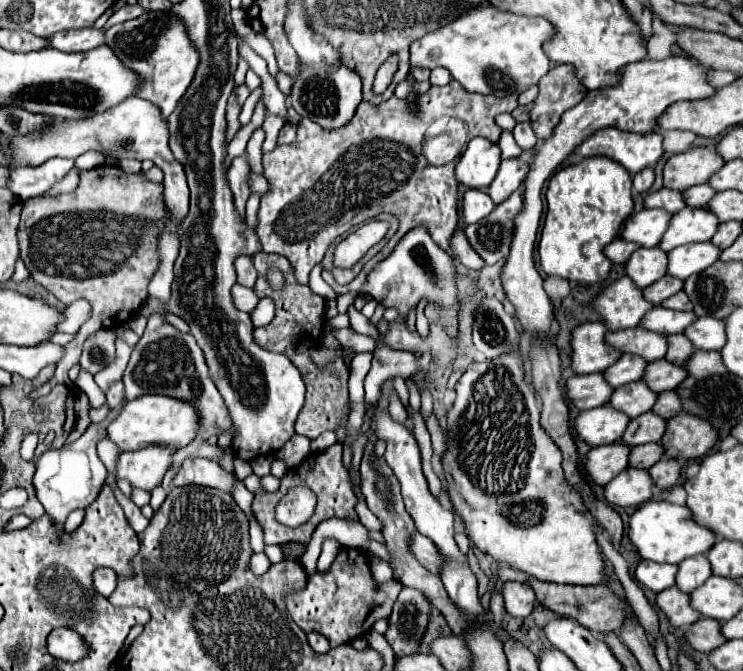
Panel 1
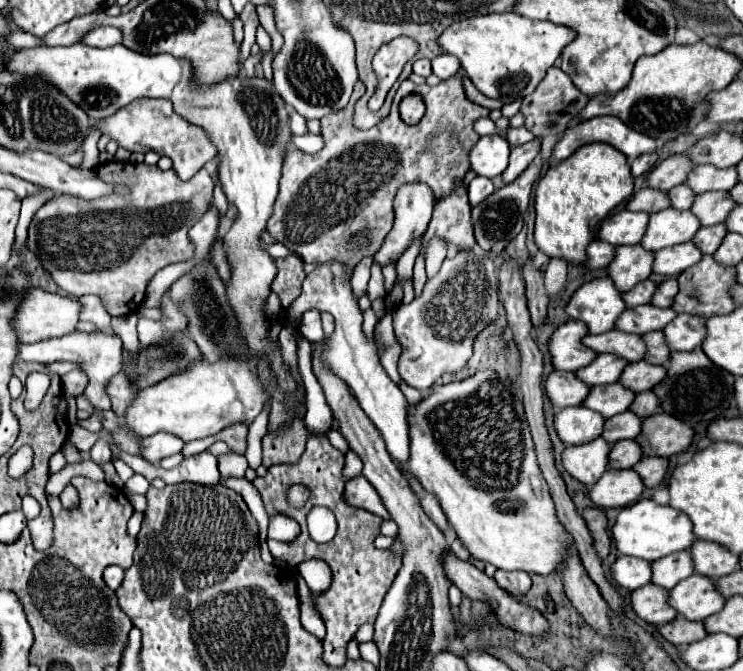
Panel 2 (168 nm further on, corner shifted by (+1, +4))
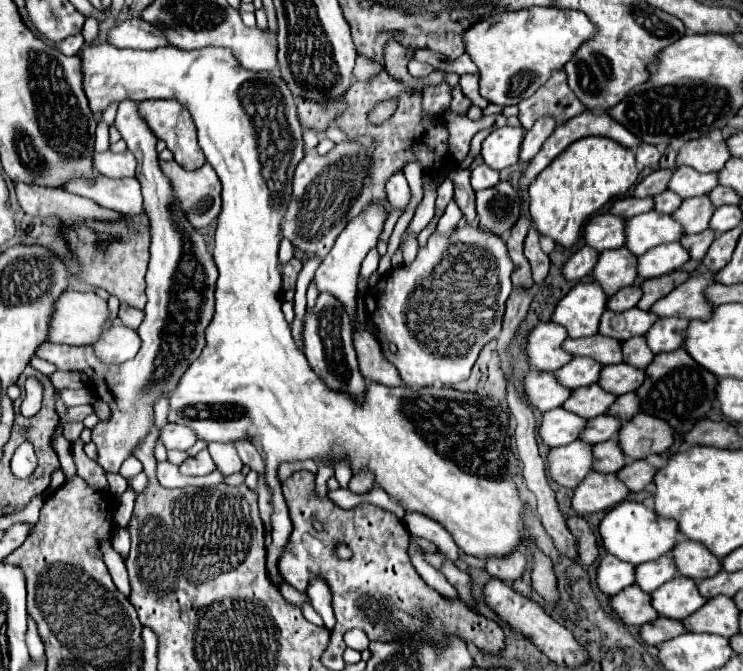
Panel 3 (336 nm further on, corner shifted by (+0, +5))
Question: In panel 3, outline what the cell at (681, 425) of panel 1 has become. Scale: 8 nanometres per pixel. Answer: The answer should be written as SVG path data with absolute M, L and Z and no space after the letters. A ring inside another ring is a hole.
M640 412L630 422L626 422L622 426L622 432L618 432L618 442L620 442L620 446L628 458L642 460L642 458L648 458L650 454L666 452L674 444L674 430L670 428L670 424L666 420L650 416L646 412Z

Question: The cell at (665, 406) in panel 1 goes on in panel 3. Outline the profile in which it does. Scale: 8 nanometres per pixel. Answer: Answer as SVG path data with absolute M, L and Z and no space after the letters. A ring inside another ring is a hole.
M634 392L630 394L622 394L616 398L616 402L610 406L610 412L618 416L622 422L628 422L634 418L634 414L638 414L638 396Z

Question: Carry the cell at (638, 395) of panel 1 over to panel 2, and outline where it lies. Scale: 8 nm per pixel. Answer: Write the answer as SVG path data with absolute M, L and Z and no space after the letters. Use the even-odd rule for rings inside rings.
M613 383L613 385L591 387L591 393L583 401L583 405L587 409L593 409L593 411L601 413L605 419L609 419L609 417L613 417L617 413L627 411L629 405L633 403L633 399L635 399L633 391L625 389L619 383Z

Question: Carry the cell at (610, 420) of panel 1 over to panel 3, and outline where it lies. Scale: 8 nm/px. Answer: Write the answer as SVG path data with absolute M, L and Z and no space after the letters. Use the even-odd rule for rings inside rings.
M554 408L544 414L538 432L544 444L556 448L578 440L584 428L586 420L582 416L574 416L574 412L568 412L564 408Z

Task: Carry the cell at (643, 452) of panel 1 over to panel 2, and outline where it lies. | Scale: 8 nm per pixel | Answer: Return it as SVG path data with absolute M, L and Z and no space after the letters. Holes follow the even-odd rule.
M617 441L609 453L611 469L631 469L641 459L641 447L635 441Z

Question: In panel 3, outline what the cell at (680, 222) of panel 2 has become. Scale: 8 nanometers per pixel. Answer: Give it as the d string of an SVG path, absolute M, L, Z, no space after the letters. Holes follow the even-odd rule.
M656 210L638 214L626 224L626 248L630 248L630 252L634 252L636 256L642 256L658 244L676 242L684 234L682 224L674 220L674 216L660 214Z

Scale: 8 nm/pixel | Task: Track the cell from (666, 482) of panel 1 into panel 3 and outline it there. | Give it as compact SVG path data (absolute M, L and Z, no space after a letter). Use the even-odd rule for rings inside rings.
M638 460L638 462L628 462L618 472L618 478L622 478L622 482L628 484L632 492L640 492L654 480L654 474L656 474L656 468L652 464L648 464L646 460Z

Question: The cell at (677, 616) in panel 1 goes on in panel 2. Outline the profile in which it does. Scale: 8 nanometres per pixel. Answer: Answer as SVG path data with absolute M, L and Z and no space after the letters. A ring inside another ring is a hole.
M643 585L641 589L635 589L631 593L631 607L635 615L651 625L663 625L677 617L675 609L667 603L669 591L659 589L657 585Z

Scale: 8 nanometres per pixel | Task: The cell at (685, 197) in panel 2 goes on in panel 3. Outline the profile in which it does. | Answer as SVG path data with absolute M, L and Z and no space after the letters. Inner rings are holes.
M666 190L666 192L658 194L658 196L654 198L654 202L656 202L654 210L662 212L662 214L674 214L674 212L680 208L680 204L682 204L682 198L680 198L676 192L672 192L672 190Z

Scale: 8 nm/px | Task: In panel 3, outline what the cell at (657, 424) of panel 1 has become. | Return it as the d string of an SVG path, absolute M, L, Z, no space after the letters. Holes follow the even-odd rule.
M604 414L588 420L586 432L582 432L582 440L586 440L588 444L600 444L614 438L620 428L622 428L622 422L616 416Z

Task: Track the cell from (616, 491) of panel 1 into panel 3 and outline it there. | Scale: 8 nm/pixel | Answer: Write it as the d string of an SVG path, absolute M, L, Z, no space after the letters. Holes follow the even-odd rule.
M590 472L586 480L574 490L572 508L584 516L590 512L610 510L624 502L628 498L630 490L616 474L602 474L602 472Z

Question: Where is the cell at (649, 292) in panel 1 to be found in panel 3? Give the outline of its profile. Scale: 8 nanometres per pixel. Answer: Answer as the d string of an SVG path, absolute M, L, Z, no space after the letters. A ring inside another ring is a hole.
M628 286L622 288L620 292L616 292L610 300L608 300L608 308L616 310L616 312L624 312L634 308L642 298L642 288L640 286Z

